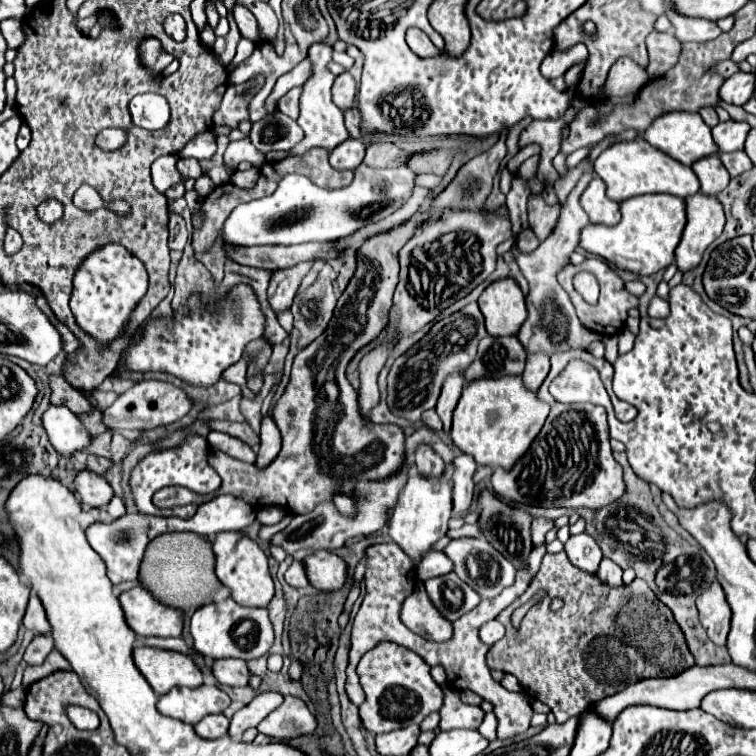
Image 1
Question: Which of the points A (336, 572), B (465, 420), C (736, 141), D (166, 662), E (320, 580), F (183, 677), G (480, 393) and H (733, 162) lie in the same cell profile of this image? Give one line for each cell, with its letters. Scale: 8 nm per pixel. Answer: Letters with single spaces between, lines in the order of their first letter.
A E
B G
C
D F
H

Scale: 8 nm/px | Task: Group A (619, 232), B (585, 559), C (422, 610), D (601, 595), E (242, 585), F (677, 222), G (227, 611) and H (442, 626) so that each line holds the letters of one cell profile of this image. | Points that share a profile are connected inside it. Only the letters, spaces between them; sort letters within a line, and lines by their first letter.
A F
B
C H
D
E
G

